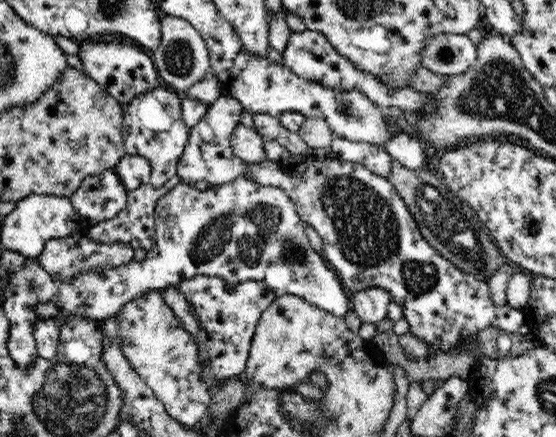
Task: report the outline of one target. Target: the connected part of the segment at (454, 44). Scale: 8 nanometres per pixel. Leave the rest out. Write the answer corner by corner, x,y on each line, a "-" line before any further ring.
459,34
433,36
425,40
421,60
429,72
443,76
461,76
479,62
477,44
473,44
469,36

